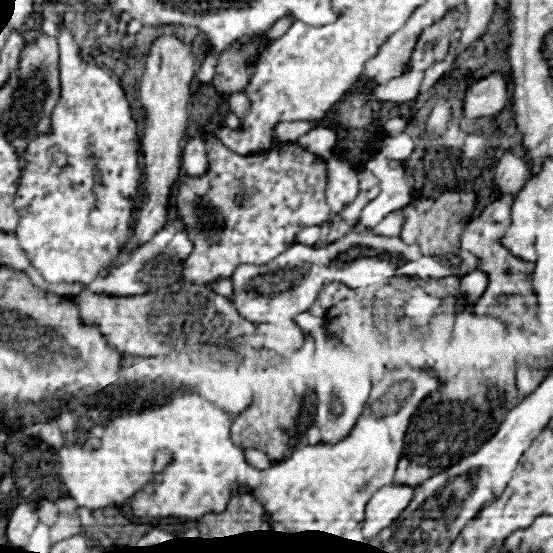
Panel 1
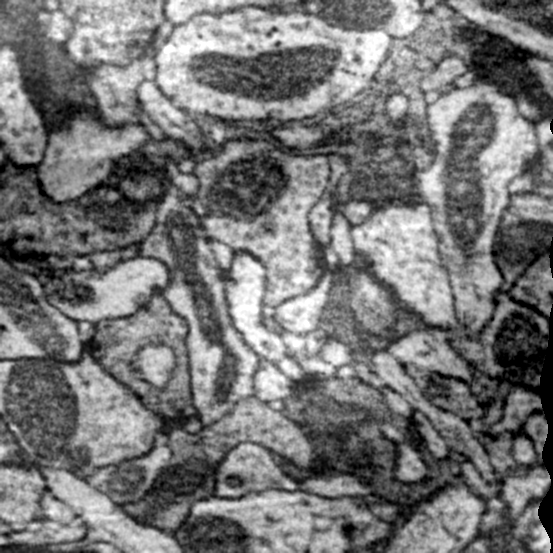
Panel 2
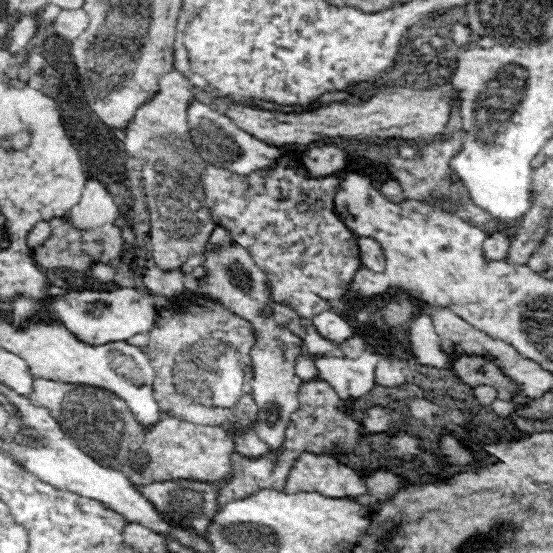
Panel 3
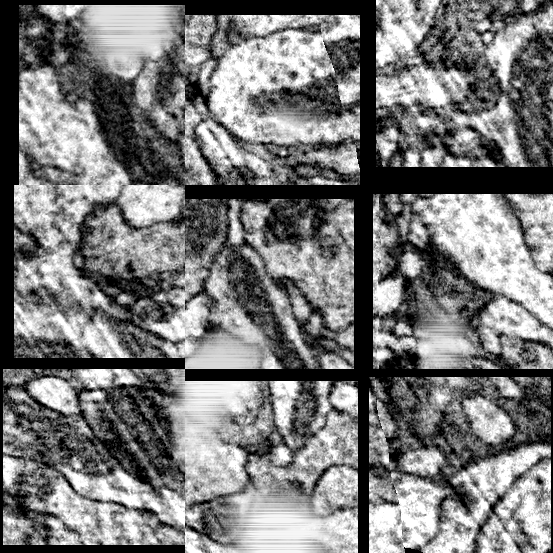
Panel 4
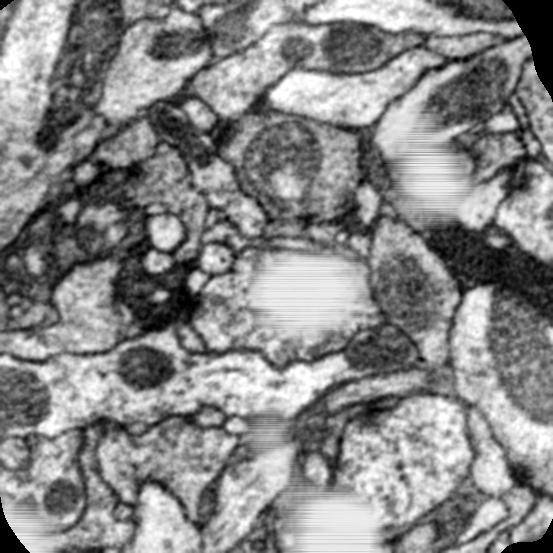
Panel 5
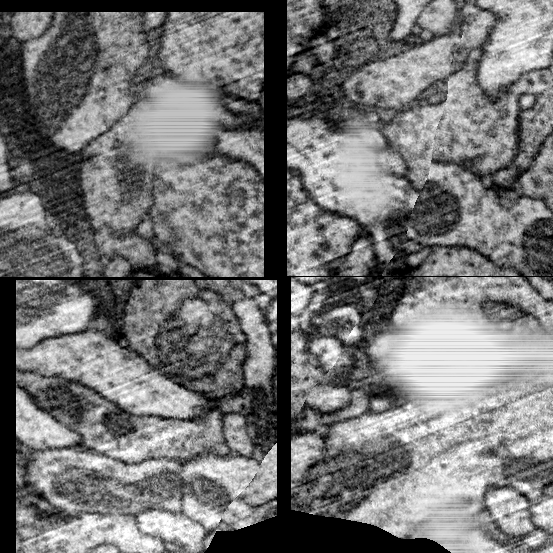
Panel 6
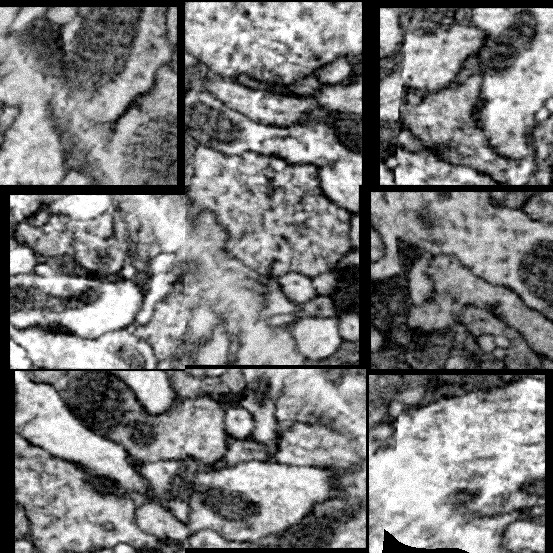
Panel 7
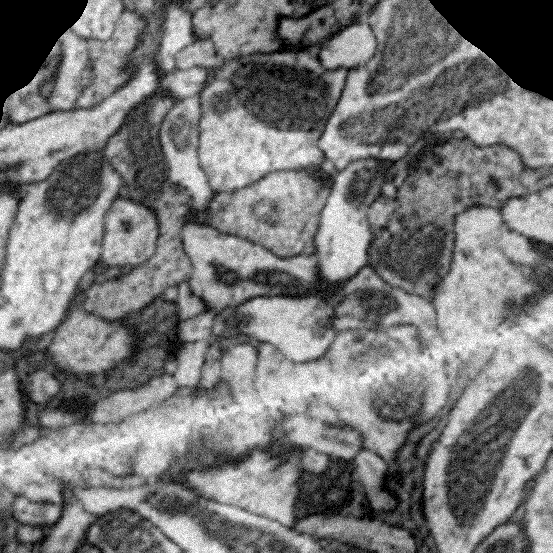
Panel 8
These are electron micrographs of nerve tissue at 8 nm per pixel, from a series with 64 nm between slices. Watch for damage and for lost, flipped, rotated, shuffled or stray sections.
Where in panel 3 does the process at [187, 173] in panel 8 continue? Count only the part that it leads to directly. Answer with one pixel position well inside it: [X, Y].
[193, 504]

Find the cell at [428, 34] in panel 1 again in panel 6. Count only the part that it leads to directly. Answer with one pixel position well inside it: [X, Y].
[496, 312]

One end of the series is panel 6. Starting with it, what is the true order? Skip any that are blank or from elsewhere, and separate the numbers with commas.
6, 5, 7, 3, 1, 4, 2, 8

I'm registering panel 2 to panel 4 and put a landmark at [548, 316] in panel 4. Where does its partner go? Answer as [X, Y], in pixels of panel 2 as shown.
[463, 355]

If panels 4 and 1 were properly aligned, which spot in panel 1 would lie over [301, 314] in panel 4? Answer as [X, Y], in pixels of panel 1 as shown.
[302, 237]

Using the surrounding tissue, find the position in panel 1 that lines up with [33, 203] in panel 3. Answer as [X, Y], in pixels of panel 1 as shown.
[221, 457]

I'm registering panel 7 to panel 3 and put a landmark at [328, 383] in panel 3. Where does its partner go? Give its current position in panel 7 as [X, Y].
[298, 342]

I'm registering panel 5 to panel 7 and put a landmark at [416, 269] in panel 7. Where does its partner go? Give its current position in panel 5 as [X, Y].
[124, 322]

